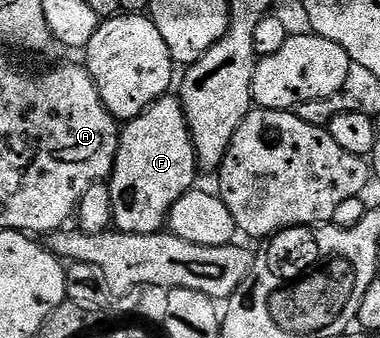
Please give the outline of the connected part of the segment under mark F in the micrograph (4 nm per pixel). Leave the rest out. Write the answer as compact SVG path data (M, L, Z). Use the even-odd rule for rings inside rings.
M169 93L150 104L137 119L123 124L108 188L117 231L154 235L165 230L168 214L185 193L197 186L196 150L179 98Z

